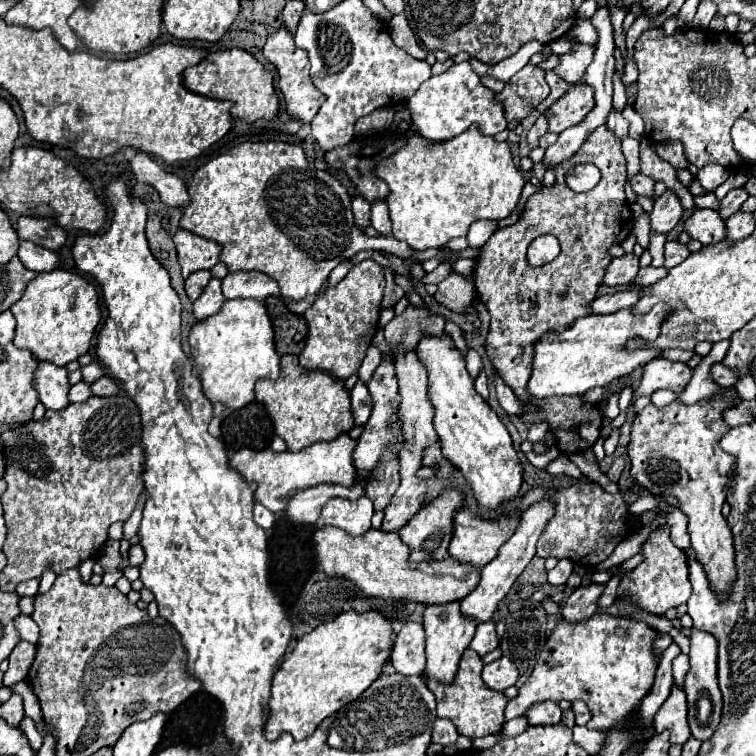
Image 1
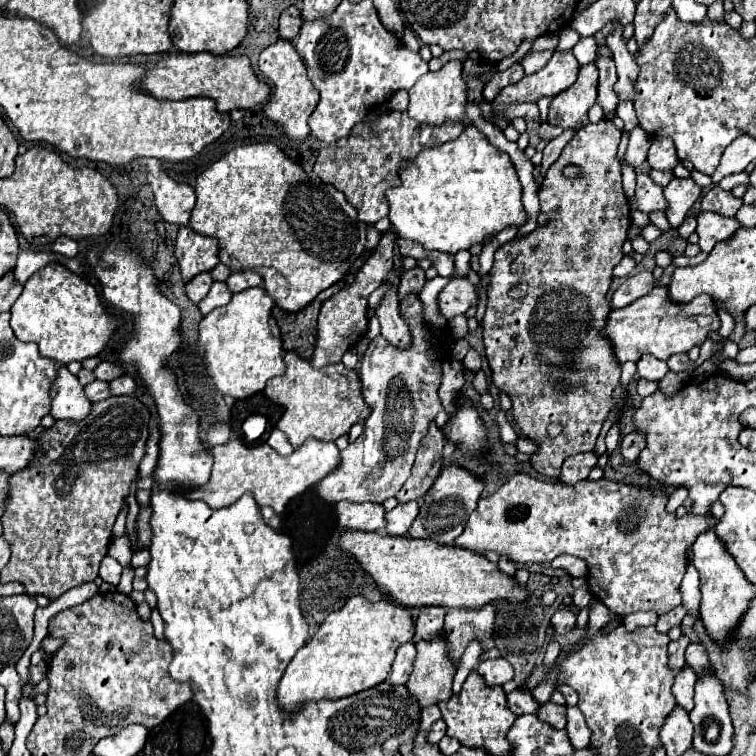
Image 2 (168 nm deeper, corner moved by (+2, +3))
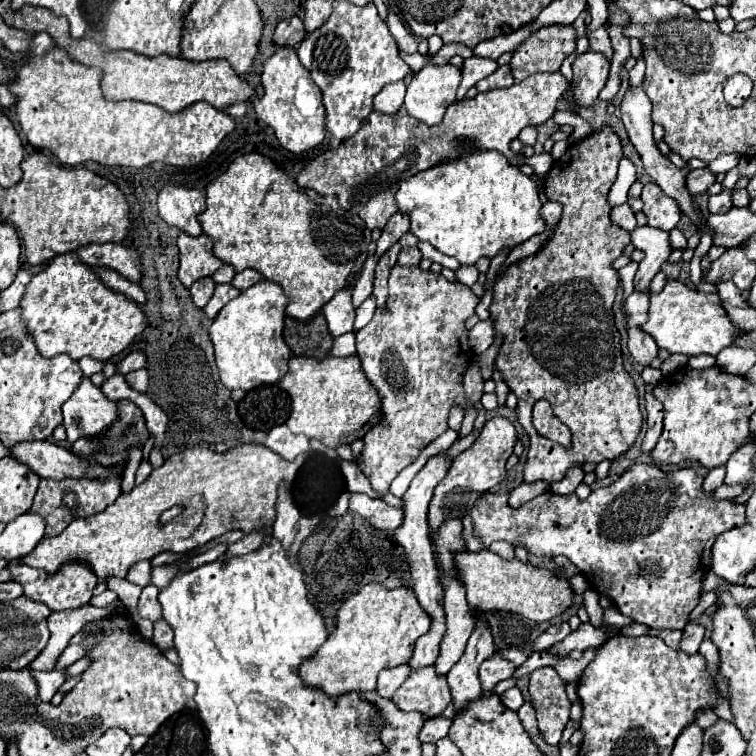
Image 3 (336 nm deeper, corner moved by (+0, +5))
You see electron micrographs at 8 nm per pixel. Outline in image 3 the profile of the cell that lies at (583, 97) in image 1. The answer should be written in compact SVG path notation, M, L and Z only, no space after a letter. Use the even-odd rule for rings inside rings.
M587 50L573 60L573 92L579 106L589 106L597 100L597 94L607 82L609 62L603 54Z

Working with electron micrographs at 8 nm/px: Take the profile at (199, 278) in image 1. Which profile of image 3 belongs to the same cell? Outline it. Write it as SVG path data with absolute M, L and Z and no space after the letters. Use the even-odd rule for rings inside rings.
M201 278L201 280L197 280L197 282L191 286L191 298L193 298L195 306L203 308L203 306L209 302L209 298L213 296L213 290L215 290L215 282L213 282L211 278Z

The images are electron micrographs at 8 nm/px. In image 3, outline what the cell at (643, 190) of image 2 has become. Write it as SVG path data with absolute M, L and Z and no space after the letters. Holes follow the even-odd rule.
M653 182L645 184L641 200L645 202L643 214L647 216L649 226L665 230L665 232L671 232L677 226L677 222L681 218L681 210L671 196L667 196L667 194L663 194L663 190L659 190L657 184L653 184Z

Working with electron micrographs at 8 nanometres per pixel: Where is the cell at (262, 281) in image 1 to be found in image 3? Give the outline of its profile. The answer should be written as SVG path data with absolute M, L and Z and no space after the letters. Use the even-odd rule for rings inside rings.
M247 268L247 270L241 270L241 272L237 272L231 284L233 284L235 288L239 288L239 290L245 290L245 288L249 288L249 286L257 284L261 278L263 278L263 276L261 276L257 270L251 270L251 268Z

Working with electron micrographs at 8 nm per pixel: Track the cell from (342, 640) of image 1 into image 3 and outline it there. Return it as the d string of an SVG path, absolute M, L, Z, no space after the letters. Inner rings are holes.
M367 584L361 592L351 596L337 612L337 630L329 634L327 642L317 650L315 658L303 662L301 666L301 678L313 686L323 690L325 694L331 694L331 698L341 696L349 690L365 692L375 690L377 674L385 668L395 668L401 664L407 664L411 660L415 642L419 636L427 634L431 626L431 616L425 614L425 610L419 606L413 590L409 586L399 588L385 588L383 584Z

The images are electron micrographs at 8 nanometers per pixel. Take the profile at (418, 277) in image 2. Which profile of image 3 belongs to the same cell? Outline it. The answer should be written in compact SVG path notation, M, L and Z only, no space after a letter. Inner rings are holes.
M403 246L401 252L399 252L397 262L401 262L401 264L419 264L421 258L423 258L423 254L419 252L417 246L411 246L411 248L409 246Z

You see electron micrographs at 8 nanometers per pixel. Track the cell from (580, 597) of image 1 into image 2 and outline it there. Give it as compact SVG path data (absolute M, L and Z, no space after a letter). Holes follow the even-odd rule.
M571 606L559 608L559 610L553 614L553 618L551 618L553 628L555 628L557 634L567 634L567 632L575 626L575 620L577 620L577 614L573 612Z

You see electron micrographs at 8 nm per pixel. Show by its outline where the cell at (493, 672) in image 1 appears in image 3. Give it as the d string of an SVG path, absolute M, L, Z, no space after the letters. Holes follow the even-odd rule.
M493 654L491 658L487 658L481 668L479 668L479 678L481 678L481 686L485 692L489 692L497 682L511 678L515 672L515 664L501 658L499 654Z

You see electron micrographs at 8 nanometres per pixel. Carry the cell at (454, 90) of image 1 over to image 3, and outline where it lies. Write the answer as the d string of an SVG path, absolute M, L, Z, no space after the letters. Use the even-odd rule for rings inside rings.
M425 64L413 74L405 94L405 108L415 120L435 126L441 122L447 106L455 102L457 88L461 84L461 70L445 64Z

